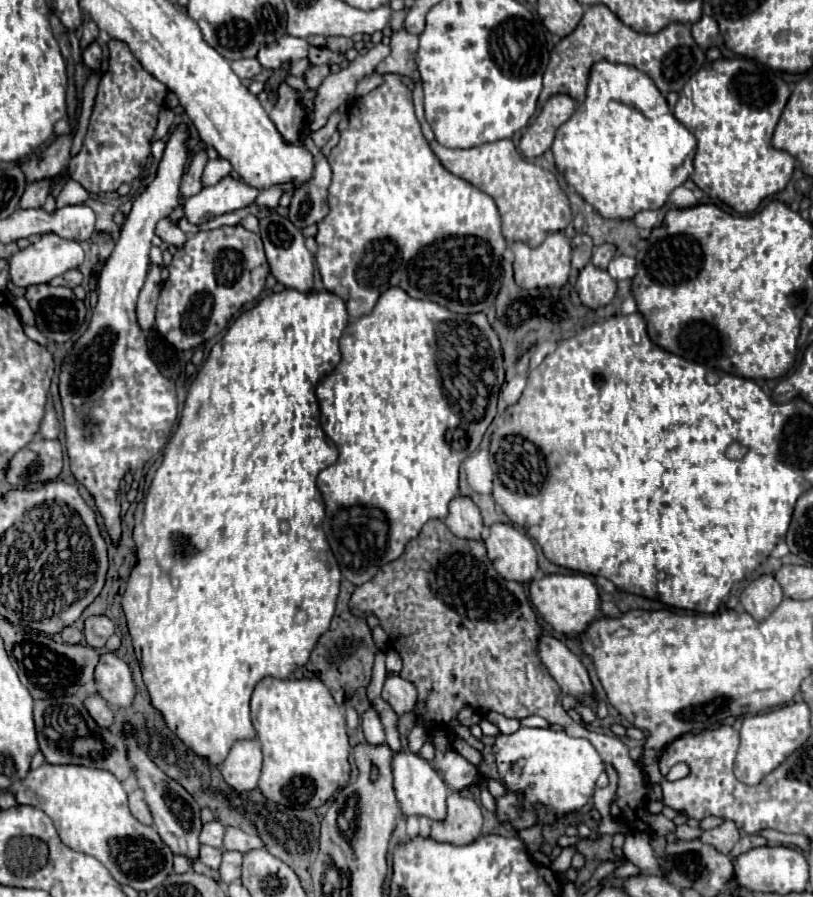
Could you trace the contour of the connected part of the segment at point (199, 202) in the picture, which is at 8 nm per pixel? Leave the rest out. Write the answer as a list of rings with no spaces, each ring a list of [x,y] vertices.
[[[225,176],[219,184],[203,188],[199,194],[191,196],[185,202],[185,216],[191,224],[201,224],[213,216],[251,206],[259,194],[261,190],[245,184],[241,178]]]

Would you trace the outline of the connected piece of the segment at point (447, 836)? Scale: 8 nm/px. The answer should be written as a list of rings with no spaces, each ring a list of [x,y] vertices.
[[[451,792],[447,796],[447,816],[431,822],[431,836],[441,842],[469,844],[481,836],[481,824],[483,816],[477,802],[463,792]]]

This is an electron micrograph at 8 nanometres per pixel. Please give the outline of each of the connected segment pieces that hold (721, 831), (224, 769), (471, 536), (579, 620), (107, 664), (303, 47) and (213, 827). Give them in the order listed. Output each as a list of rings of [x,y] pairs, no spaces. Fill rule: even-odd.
[[[725,820],[725,822],[719,824],[717,828],[705,830],[703,836],[701,836],[701,840],[703,840],[705,844],[715,846],[721,854],[731,854],[731,850],[733,850],[733,846],[735,846],[735,842],[739,840],[739,836],[741,836],[741,834],[739,834],[737,824],[731,822],[731,820]]]
[[[257,738],[251,740],[237,740],[229,756],[219,764],[219,770],[225,782],[235,788],[237,792],[257,788],[257,780],[261,774],[261,746]]]
[[[457,496],[449,504],[449,514],[445,518],[445,524],[455,536],[467,538],[467,540],[481,540],[481,514],[479,508],[473,504],[471,498]]]
[[[547,574],[529,584],[529,598],[545,622],[549,622],[557,632],[579,634],[595,616],[601,616],[599,594],[593,581],[591,576],[585,574]]]
[[[111,652],[103,654],[95,668],[95,686],[109,704],[119,708],[129,708],[137,696],[131,668]]]
[[[283,36],[281,40],[263,46],[257,54],[257,60],[265,70],[277,70],[283,62],[293,62],[299,58],[307,56],[309,42],[303,38],[293,38],[293,36]]]
[[[217,820],[213,822],[205,822],[199,834],[199,842],[207,844],[207,846],[215,846],[215,848],[223,848],[223,834],[225,834],[225,826]]]

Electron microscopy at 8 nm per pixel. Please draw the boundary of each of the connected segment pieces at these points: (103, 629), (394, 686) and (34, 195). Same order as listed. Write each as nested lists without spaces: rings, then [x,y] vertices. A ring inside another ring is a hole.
[[[91,616],[85,620],[85,640],[89,646],[99,650],[113,634],[115,634],[115,626],[107,616]]]
[[[389,676],[383,686],[383,700],[387,700],[399,716],[403,716],[415,710],[417,690],[407,680],[401,680],[399,676]]]
[[[39,180],[39,182],[33,182],[25,188],[25,194],[21,196],[21,202],[19,202],[19,208],[27,210],[27,208],[41,208],[47,194],[51,190],[51,180]]]

